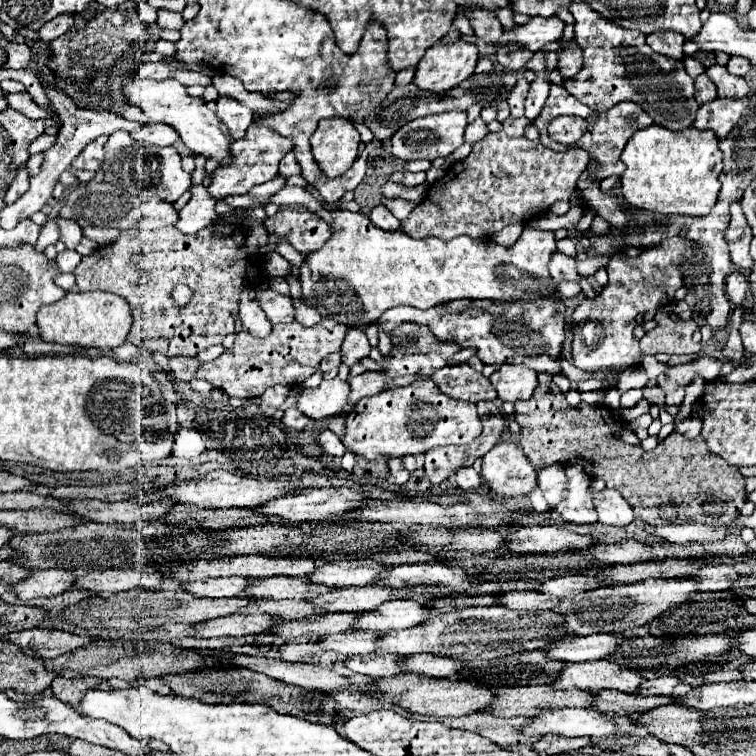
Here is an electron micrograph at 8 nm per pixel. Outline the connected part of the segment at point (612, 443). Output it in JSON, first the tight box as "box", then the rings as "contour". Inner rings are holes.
{"box":[513,383,745,527],"contour":[[[550,383],[539,384],[529,401],[515,403],[513,419],[521,425],[521,435],[517,445],[523,449],[533,467],[543,465],[583,465],[585,473],[591,479],[603,479],[607,487],[621,491],[635,511],[635,517],[645,525],[663,527],[663,525],[681,525],[681,523],[705,523],[705,525],[727,525],[733,521],[741,507],[745,505],[745,477],[739,473],[739,467],[725,463],[719,455],[707,451],[707,445],[701,437],[687,439],[685,435],[673,431],[665,437],[653,451],[645,451],[641,445],[623,445],[619,439],[619,425],[613,423],[605,407],[565,407],[555,409],[555,393],[560,392]]]}

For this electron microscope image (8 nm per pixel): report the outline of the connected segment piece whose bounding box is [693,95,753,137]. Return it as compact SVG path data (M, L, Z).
M747 95L743 99L717 97L717 99L699 107L693 125L697 129L713 129L717 137L725 137L737 125L743 111L751 105L751 97L753 95Z

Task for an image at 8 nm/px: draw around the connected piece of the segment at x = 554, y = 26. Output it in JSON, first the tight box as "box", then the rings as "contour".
{"box":[495,17,565,51],"contour":[[[533,17],[529,23],[517,25],[513,31],[503,33],[503,37],[497,41],[495,47],[513,41],[525,49],[537,51],[543,45],[557,41],[563,35],[563,31],[565,31],[565,21],[561,21],[559,17]]]}

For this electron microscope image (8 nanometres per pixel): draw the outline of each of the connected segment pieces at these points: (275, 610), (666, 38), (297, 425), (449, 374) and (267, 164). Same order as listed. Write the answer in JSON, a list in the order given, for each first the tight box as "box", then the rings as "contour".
[{"box":[245,599,319,619],"contour":[[[265,599],[261,603],[256,603],[255,605],[249,605],[245,608],[246,614],[267,614],[277,617],[277,619],[303,619],[307,615],[313,615],[319,607],[313,607],[311,601],[273,601],[273,599]]]},{"box":[647,31,685,59],"contour":[[[659,31],[653,35],[647,35],[647,45],[655,53],[671,57],[671,59],[683,59],[683,49],[681,49],[683,41],[685,37],[677,31]]]},{"box":[281,409,309,431],"contour":[[[291,409],[291,411],[285,411],[285,415],[283,415],[283,419],[281,419],[281,421],[283,421],[287,427],[291,427],[291,429],[301,431],[301,429],[305,429],[305,427],[307,427],[309,417],[307,417],[305,413],[297,411],[297,409]]]},{"box":[431,363,497,403],"contour":[[[467,363],[445,365],[439,371],[435,371],[431,379],[437,383],[437,387],[445,395],[449,395],[453,399],[479,403],[479,401],[497,397],[497,393],[493,391],[493,385],[489,383],[489,379],[483,377],[479,371],[475,371]]]},{"box":[207,123,293,199],"contour":[[[253,123],[243,139],[237,139],[231,143],[231,161],[219,165],[211,173],[211,185],[207,191],[217,199],[223,195],[245,195],[255,185],[261,185],[265,181],[271,181],[277,175],[277,165],[283,159],[285,153],[289,153],[293,147],[291,139],[285,139],[277,135],[275,131],[269,131],[269,127],[261,127]]]}]

